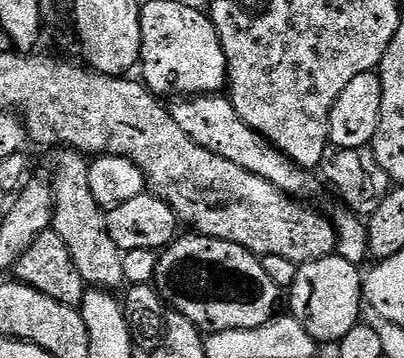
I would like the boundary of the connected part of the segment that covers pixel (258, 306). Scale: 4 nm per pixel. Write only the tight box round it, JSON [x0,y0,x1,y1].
[154,234,282,333]

